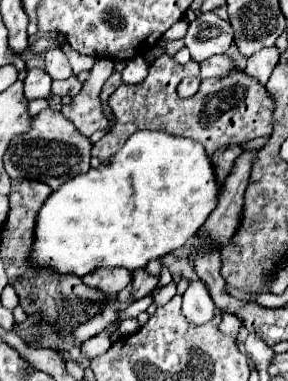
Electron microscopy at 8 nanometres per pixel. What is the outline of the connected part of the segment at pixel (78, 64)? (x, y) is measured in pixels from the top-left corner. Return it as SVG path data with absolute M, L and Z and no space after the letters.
M65 38L63 39L63 46L61 49L70 62L73 74L78 75L78 73L81 73L82 71L90 71L94 66L96 61L95 57L80 55L80 53L71 48Z

